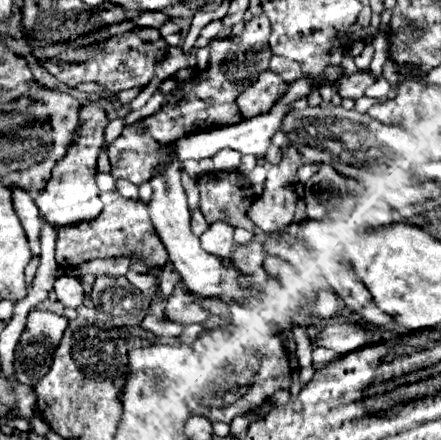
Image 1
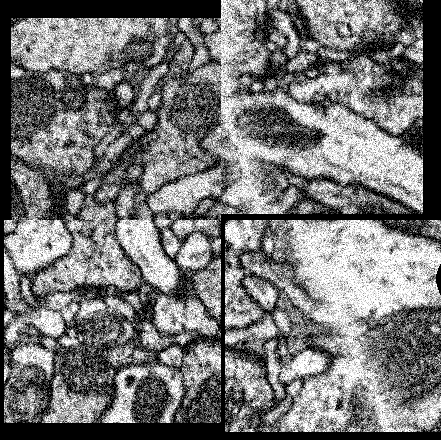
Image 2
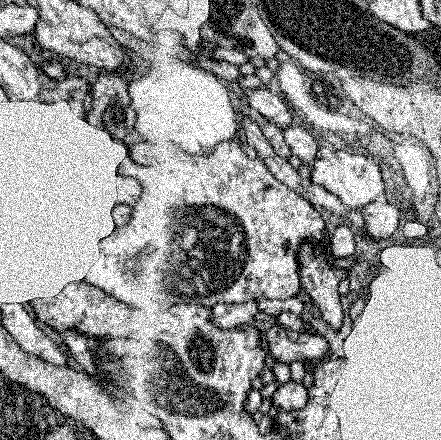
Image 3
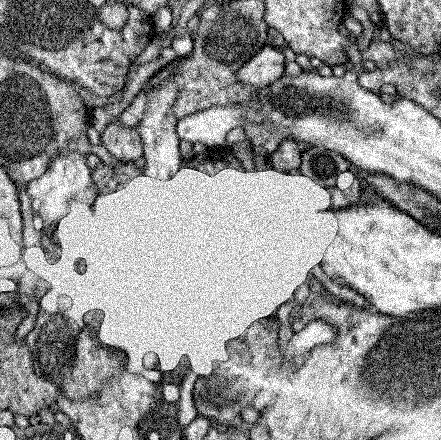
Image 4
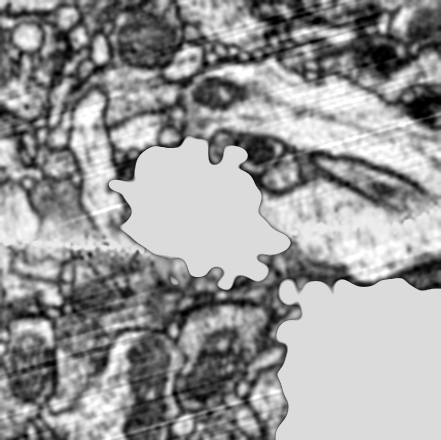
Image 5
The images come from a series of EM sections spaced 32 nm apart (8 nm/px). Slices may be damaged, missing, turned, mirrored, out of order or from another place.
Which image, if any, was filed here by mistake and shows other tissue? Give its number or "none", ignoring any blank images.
3

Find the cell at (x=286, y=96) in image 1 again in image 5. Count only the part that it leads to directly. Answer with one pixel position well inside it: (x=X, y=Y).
(x=141, y=132)

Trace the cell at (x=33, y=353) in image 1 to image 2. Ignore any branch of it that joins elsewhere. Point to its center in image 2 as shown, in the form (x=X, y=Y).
(x=28, y=390)

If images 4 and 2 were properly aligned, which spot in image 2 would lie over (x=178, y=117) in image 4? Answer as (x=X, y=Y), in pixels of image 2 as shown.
(x=150, y=191)

